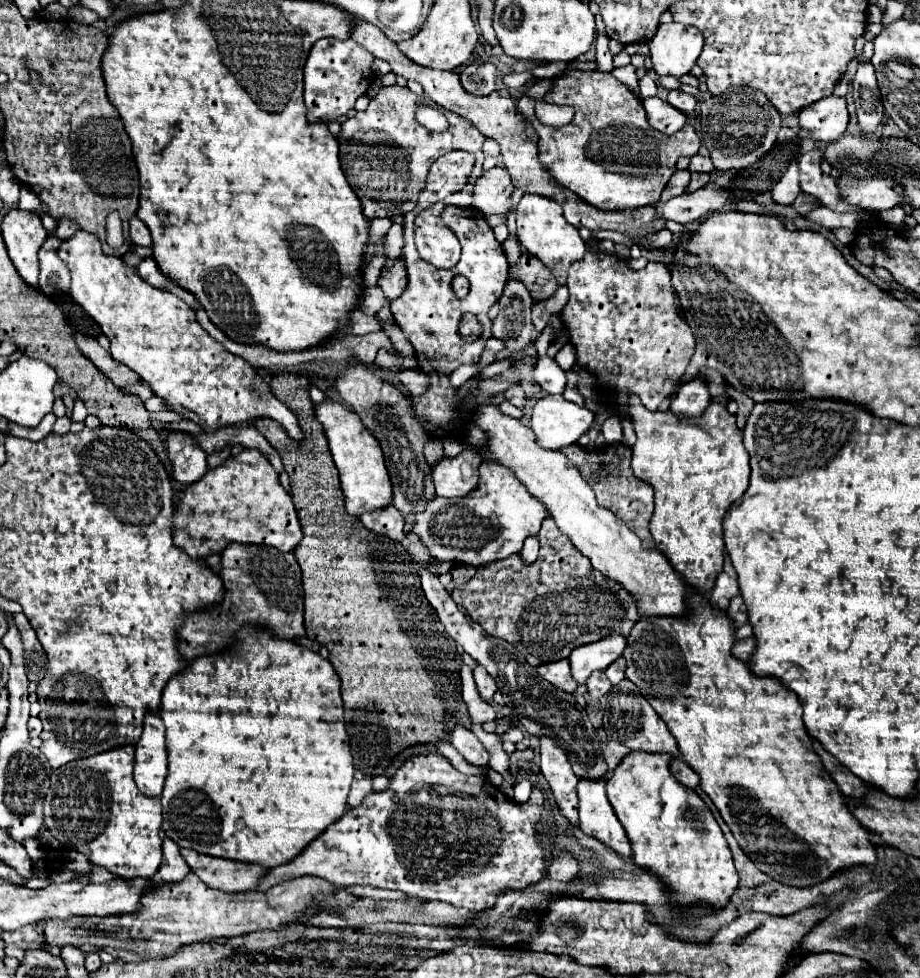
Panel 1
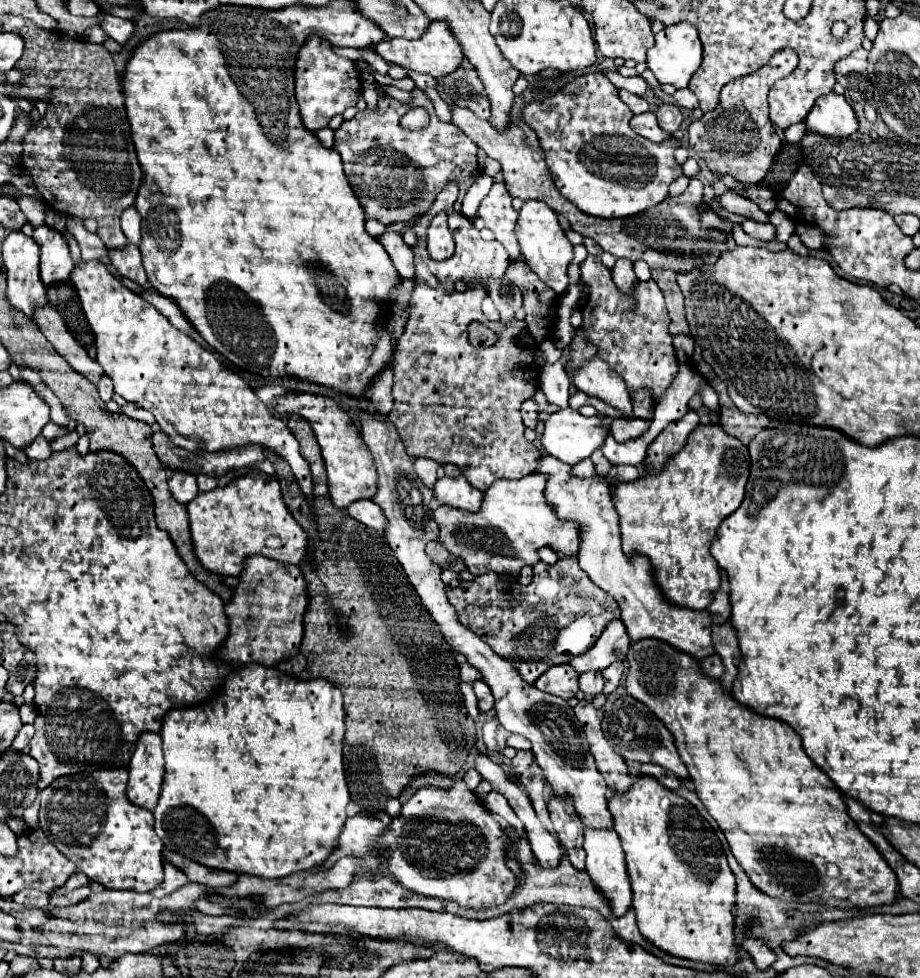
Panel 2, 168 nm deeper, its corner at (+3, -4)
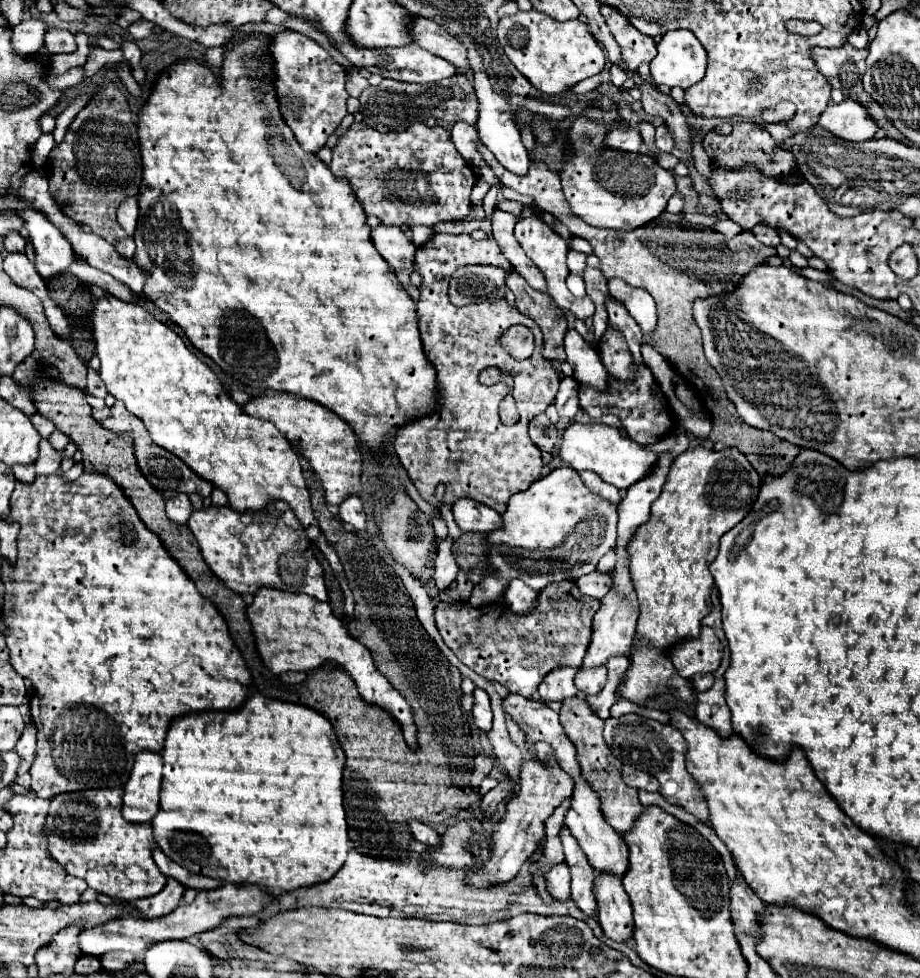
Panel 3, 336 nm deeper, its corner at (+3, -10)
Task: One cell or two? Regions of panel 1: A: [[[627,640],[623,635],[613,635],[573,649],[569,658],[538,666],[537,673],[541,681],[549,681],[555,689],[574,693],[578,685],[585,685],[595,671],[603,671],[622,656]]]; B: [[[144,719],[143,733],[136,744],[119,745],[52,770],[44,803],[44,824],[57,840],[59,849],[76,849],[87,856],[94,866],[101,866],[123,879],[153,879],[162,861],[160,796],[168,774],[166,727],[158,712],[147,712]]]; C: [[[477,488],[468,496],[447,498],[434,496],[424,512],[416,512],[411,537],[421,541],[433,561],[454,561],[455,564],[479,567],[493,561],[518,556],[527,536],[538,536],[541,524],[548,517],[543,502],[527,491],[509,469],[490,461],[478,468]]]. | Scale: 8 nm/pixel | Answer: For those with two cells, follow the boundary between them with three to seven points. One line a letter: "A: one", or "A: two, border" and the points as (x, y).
A: two, border (568, 658), (571, 676), (578, 684)
B: two, border (134, 744), (132, 779), (144, 794), (159, 796)
C: one

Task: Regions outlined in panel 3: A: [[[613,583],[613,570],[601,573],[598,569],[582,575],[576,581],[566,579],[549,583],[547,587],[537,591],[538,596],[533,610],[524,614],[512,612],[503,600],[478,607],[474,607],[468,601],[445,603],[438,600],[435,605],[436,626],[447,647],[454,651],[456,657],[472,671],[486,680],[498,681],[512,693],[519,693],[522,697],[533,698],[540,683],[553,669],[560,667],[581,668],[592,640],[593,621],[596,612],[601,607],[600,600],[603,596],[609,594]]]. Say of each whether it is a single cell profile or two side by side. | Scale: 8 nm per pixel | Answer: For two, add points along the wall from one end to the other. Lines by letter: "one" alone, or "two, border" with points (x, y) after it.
A: two, border (576, 581), (577, 586), (582, 592), (589, 596), (595, 596), (599, 600)

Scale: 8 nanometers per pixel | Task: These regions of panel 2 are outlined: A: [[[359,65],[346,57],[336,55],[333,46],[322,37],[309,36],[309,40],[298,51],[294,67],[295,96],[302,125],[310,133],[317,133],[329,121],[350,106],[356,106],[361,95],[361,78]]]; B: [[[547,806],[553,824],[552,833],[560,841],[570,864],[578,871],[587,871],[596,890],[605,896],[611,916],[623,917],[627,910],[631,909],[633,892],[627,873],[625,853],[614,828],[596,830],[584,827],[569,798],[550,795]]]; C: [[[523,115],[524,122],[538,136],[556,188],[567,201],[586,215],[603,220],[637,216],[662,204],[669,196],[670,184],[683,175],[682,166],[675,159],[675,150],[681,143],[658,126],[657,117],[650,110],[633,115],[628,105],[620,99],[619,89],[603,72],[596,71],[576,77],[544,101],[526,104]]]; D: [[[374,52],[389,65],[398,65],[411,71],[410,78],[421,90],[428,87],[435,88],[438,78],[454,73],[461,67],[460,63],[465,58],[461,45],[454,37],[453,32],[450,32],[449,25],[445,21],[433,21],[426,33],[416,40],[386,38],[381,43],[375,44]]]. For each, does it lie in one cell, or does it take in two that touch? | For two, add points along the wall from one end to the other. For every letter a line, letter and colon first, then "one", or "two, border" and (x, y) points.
A: one
B: two, border (584, 827), (582, 829), (582, 845), (585, 853), (585, 869)
C: two, border (633, 115), (629, 119), (629, 125), (638, 134), (653, 142), (669, 138)
D: two, border (411, 72), (426, 72), (436, 80)

